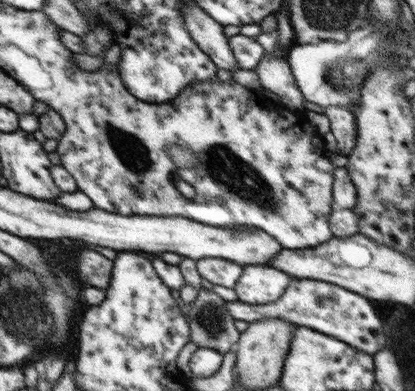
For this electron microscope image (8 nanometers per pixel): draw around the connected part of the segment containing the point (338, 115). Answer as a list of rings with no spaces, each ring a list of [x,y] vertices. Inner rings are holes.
[[[328,106],[325,115],[330,120],[331,134],[336,138],[337,149],[342,155],[349,155],[358,142],[358,127],[356,127],[353,111],[340,106]]]

